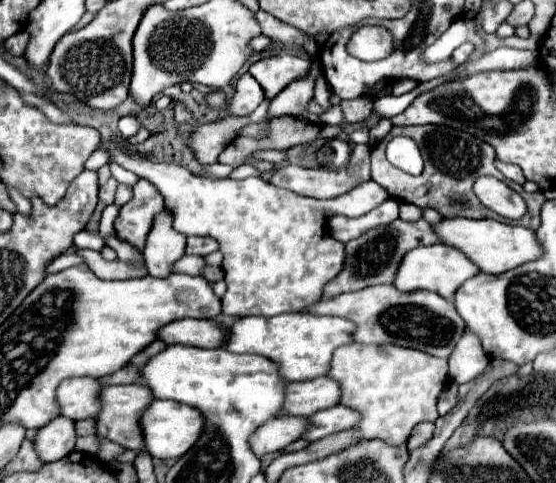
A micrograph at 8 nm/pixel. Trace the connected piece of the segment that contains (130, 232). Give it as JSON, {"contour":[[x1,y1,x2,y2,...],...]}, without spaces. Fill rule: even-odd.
{"contour":[[140,179,134,185,134,197,122,205,120,215,114,223,116,235,136,247,138,251,144,249,146,237,150,233,150,225,158,213,164,211,164,199,154,185,150,185,146,179]]}

